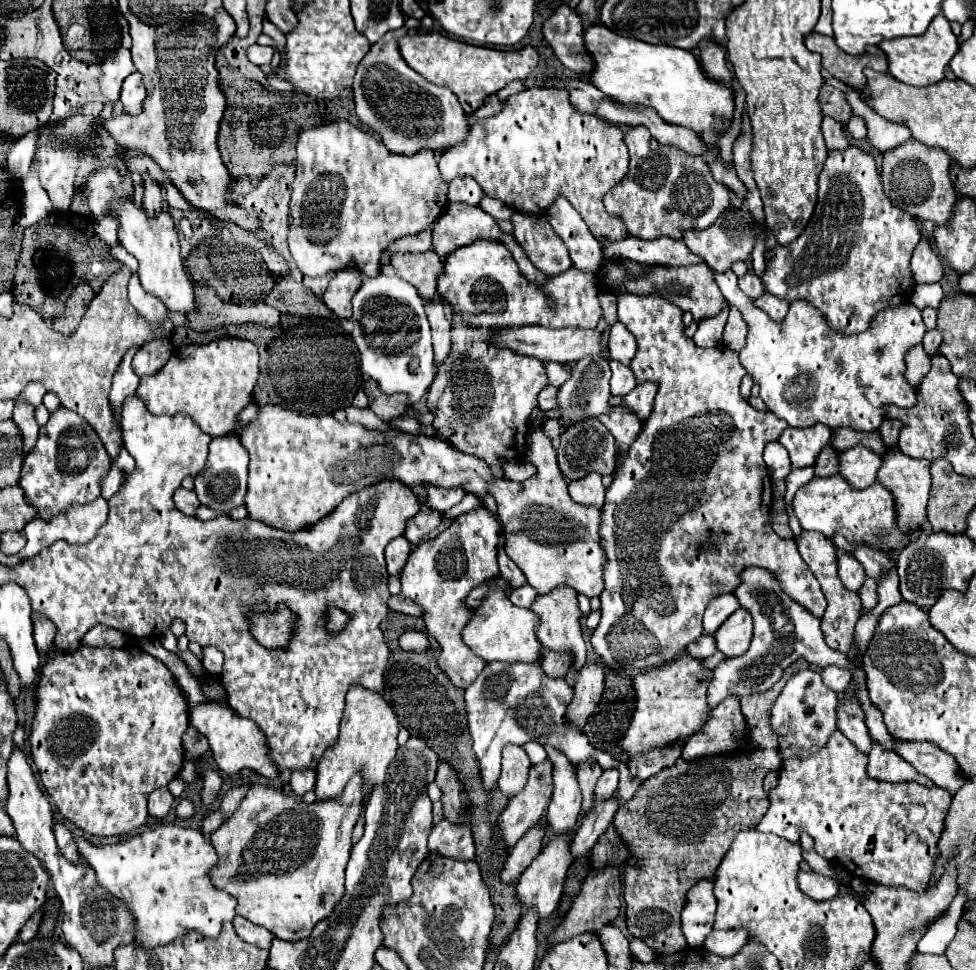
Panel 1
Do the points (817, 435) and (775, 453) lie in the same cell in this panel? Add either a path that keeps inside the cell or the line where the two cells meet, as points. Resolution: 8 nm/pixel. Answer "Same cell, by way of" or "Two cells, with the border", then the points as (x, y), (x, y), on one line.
Two cells, with the border (778, 441), (781, 445), (783, 445), (783, 447), (785, 447), (785, 449), (787, 449), (787, 451), (789, 451), (789, 457), (791, 459), (793, 469)

